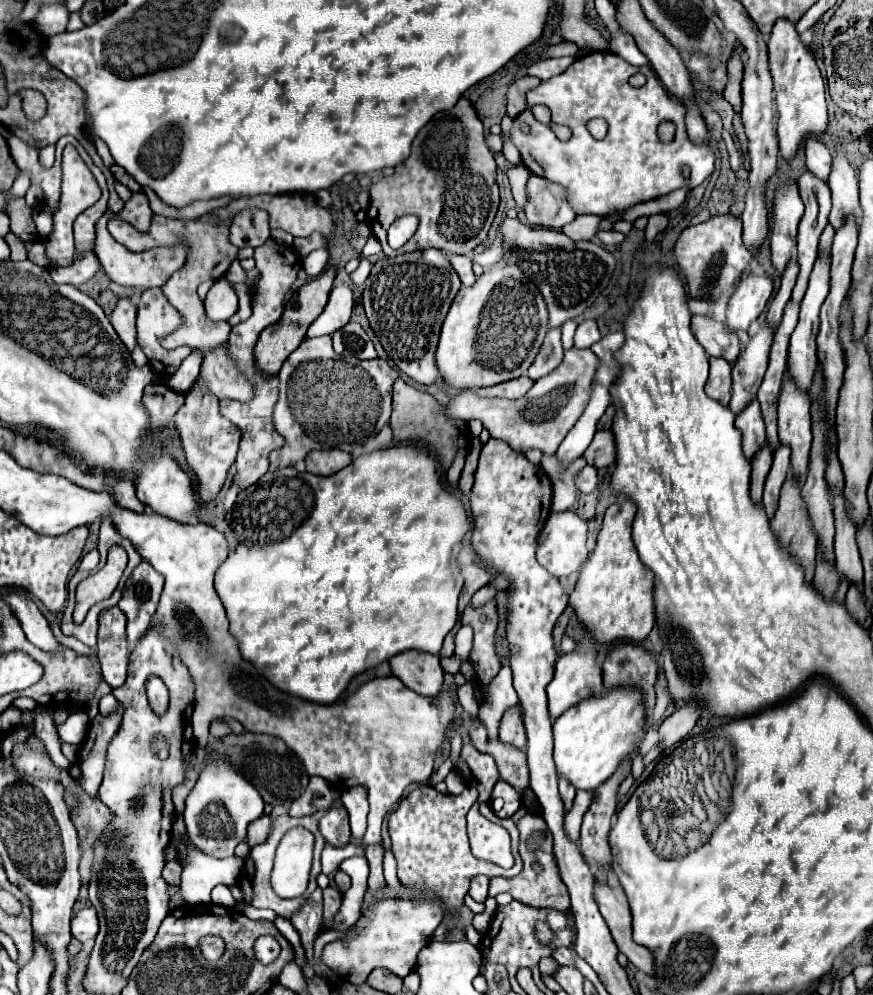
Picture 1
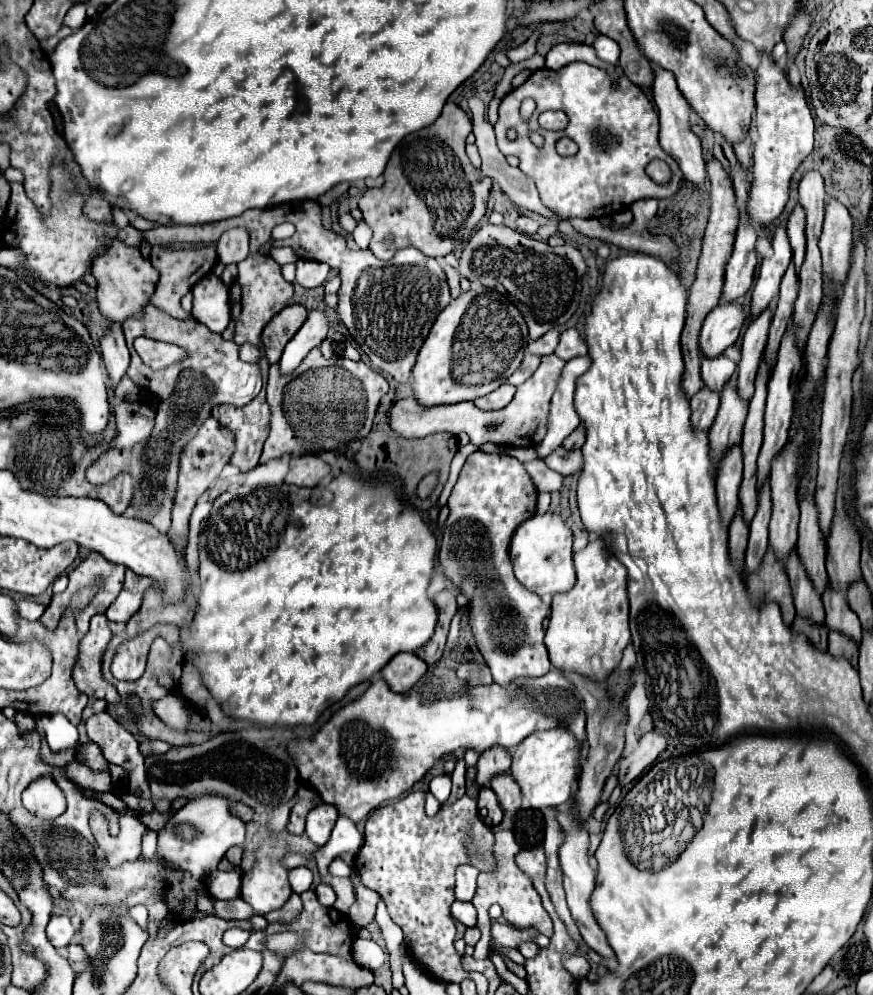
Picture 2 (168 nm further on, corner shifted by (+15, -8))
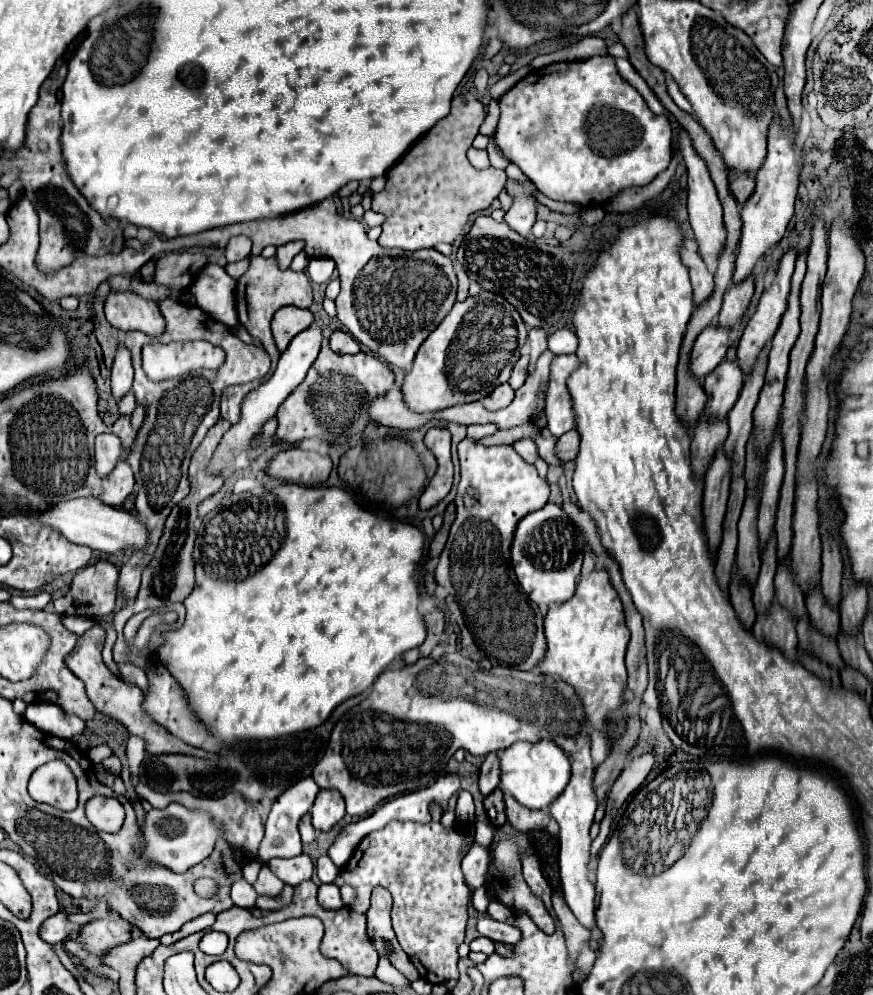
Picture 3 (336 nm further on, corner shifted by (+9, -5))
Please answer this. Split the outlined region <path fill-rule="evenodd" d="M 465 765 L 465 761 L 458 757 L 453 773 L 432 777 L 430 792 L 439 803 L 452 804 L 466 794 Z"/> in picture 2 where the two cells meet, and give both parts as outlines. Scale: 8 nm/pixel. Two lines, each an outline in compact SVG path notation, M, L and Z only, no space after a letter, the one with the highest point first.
M458 757L456 761L456 767L453 773L450 774L452 777L452 792L450 793L446 804L452 804L457 799L460 799L462 795L466 794L466 778L465 778L465 761Z
M441 774L432 777L430 781L430 792L441 804L446 804L452 792L452 777L450 774Z

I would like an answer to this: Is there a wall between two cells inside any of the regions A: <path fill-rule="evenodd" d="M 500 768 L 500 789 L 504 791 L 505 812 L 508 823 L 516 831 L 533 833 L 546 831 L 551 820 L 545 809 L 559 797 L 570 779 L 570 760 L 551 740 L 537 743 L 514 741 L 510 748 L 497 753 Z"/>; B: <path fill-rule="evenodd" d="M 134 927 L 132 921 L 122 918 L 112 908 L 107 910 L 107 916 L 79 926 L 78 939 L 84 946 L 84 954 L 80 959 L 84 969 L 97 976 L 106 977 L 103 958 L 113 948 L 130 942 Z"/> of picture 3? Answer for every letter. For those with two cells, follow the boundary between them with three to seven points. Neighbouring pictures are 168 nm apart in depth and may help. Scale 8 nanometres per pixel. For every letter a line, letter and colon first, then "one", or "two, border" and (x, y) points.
A: two, border (505, 794), (511, 795), (526, 807), (544, 810)
B: one

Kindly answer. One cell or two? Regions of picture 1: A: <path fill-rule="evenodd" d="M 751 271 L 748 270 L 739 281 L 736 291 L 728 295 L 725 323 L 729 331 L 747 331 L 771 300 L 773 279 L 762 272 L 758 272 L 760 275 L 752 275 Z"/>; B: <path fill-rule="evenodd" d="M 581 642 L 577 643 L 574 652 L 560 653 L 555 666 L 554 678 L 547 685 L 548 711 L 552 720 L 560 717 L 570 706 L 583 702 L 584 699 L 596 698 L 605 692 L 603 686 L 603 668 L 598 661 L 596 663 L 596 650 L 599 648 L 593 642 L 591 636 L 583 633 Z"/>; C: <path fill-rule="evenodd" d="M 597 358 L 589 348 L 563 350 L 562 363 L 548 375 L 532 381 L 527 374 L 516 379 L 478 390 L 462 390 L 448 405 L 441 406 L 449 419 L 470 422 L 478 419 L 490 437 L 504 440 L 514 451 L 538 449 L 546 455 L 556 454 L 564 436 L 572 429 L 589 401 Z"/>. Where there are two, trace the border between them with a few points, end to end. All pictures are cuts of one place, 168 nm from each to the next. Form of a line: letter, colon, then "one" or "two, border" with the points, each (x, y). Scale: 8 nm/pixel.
A: one
B: one
C: two, border (534, 382), (522, 396), (514, 399), (486, 397), (474, 391)

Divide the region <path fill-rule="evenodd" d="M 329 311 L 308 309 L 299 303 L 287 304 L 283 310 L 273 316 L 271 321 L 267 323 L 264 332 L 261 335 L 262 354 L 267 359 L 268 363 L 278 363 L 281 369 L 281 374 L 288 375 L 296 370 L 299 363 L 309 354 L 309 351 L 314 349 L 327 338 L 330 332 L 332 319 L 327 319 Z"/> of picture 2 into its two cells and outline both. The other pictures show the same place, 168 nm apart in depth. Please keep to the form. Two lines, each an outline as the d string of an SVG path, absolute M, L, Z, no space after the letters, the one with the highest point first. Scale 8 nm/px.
M299 303L287 304L273 316L261 335L262 354L268 363L278 363L283 350L308 317L308 309Z
M312 309L308 312L307 320L283 350L278 362L281 374L291 374L309 354L309 351L320 346L327 338L332 323L332 319L330 321L327 319L328 313L329 311L320 309Z

